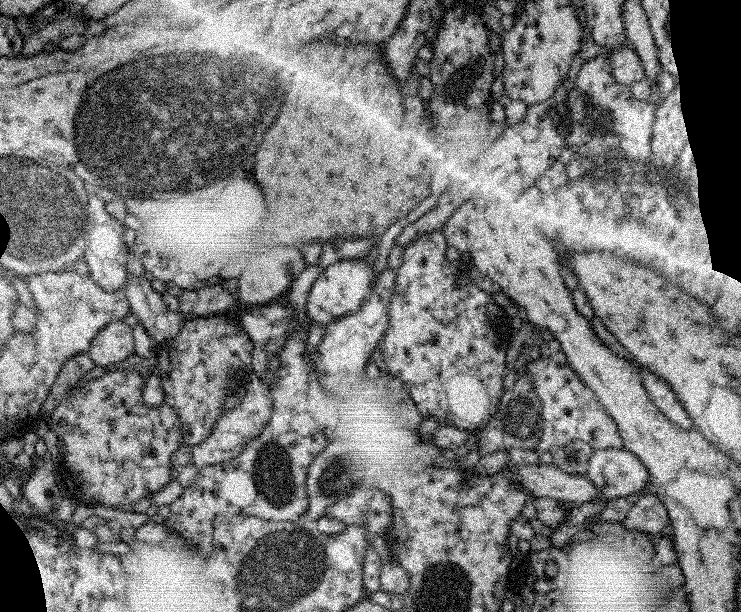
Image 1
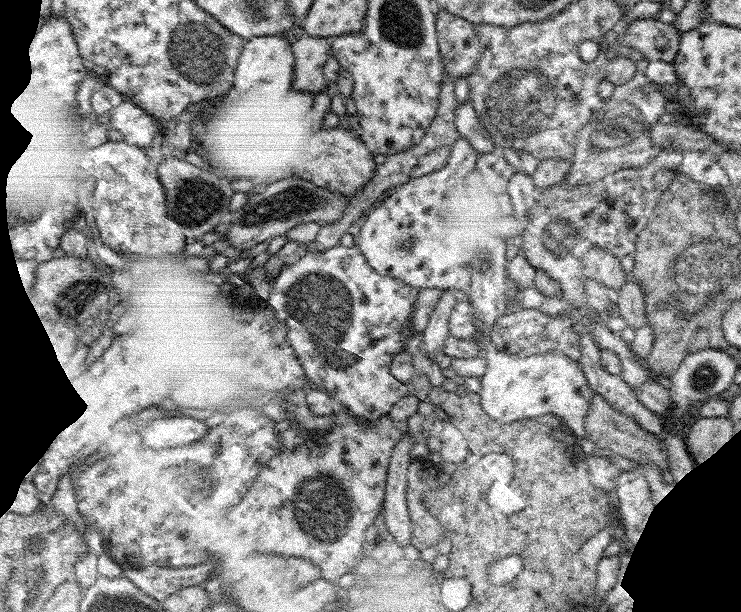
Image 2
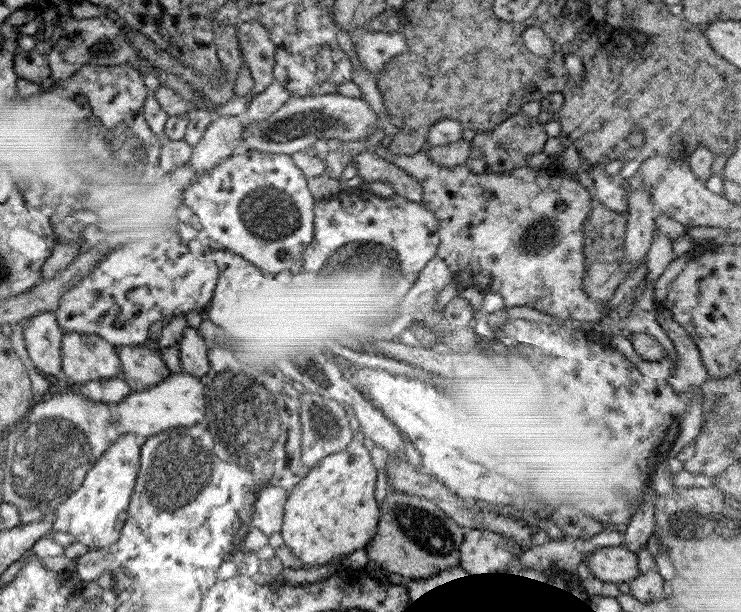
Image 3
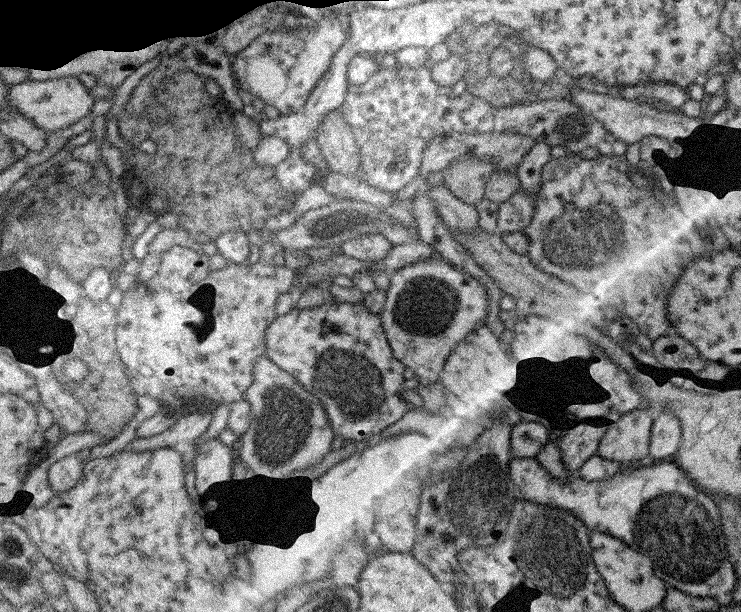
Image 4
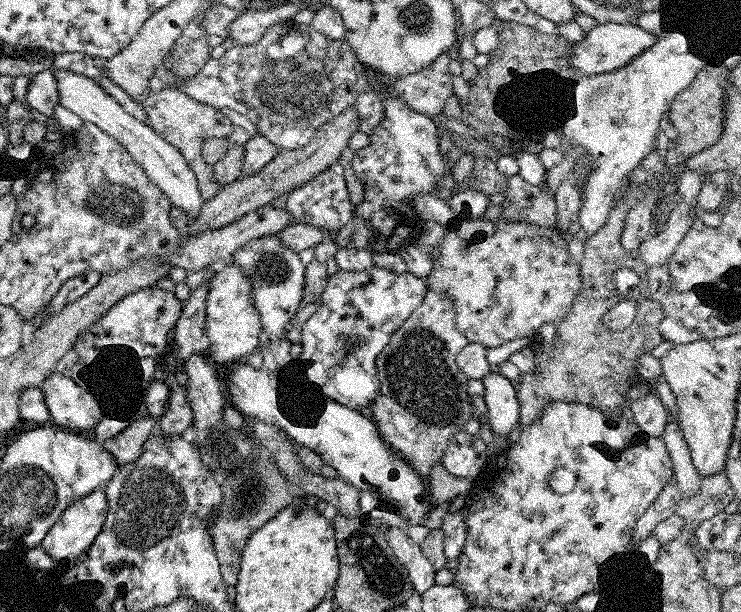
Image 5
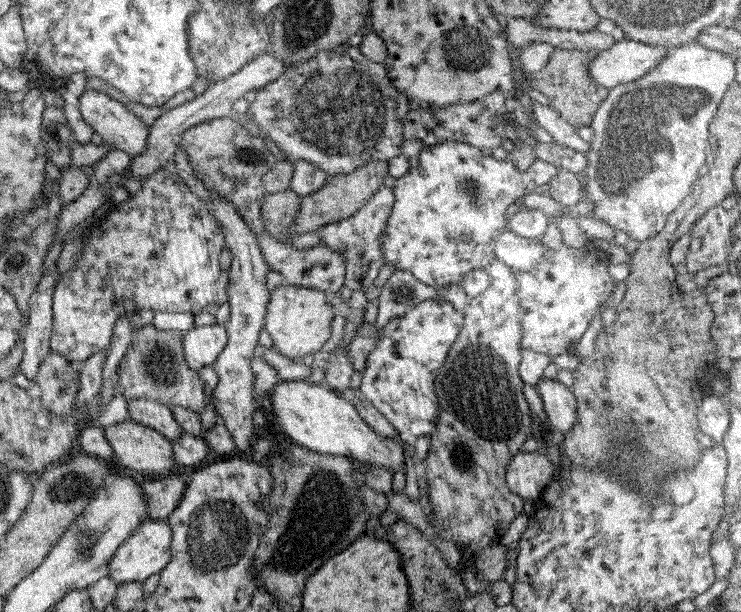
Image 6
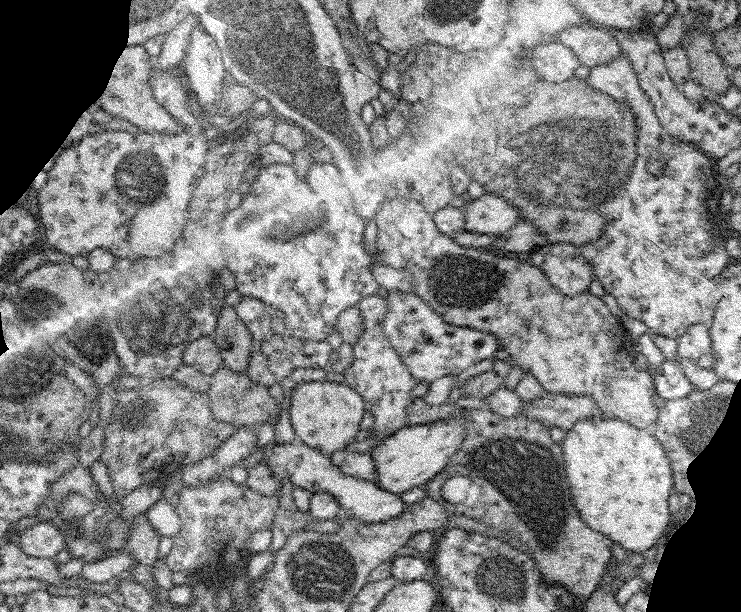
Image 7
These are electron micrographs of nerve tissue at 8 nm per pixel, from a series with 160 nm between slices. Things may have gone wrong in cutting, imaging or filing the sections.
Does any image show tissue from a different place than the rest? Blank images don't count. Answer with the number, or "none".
1

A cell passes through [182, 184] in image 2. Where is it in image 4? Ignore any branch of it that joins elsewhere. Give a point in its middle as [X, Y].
[396, 523]

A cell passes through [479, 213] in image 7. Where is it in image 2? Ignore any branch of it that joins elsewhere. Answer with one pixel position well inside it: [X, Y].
[175, 431]

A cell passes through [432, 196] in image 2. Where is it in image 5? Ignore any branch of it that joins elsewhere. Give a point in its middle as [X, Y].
[277, 277]

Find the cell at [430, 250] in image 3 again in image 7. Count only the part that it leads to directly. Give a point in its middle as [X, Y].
[432, 349]

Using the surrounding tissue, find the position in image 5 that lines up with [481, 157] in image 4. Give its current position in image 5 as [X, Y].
[211, 122]

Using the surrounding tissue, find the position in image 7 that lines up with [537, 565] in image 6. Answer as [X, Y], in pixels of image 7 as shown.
[648, 293]

